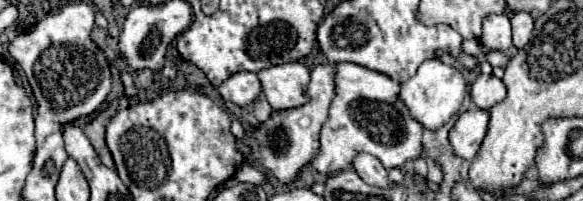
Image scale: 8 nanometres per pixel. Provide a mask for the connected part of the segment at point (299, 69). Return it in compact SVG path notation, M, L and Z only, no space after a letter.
M290 62L272 66L262 70L258 78L272 110L290 110L308 104L310 70L304 64Z

